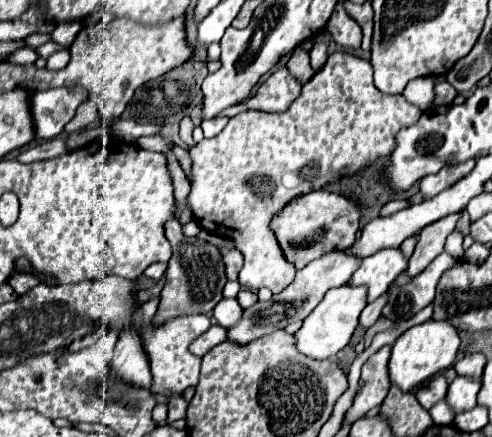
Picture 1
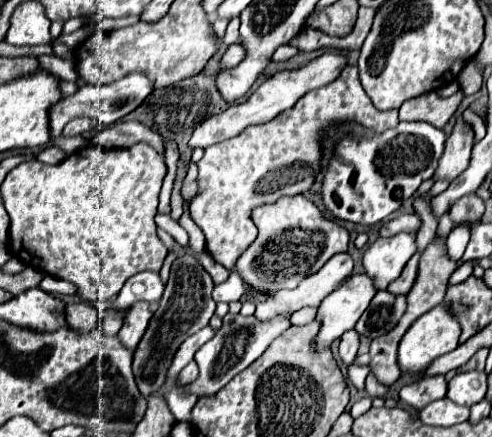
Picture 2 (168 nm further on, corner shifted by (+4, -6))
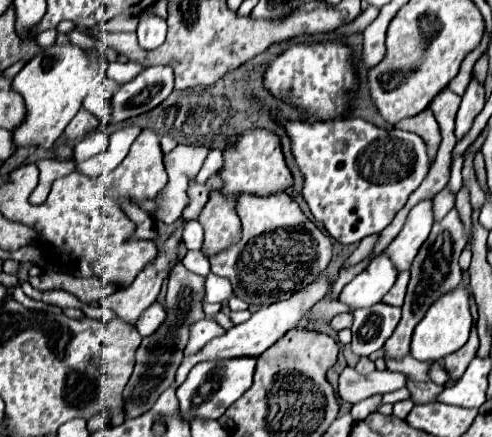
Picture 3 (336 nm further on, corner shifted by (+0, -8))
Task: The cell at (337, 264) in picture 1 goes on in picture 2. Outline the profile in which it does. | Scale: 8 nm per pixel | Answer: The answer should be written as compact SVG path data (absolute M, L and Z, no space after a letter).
M227 314L223 318L223 326L215 332L215 336L197 350L195 362L199 364L199 378L195 382L191 382L189 390L197 396L215 394L237 372L243 372L251 362L255 362L265 352L265 348L277 338L277 334L283 334L289 326L291 326L291 316L289 314L279 314L279 316L275 316L271 320L265 320L265 322L261 322L253 316Z

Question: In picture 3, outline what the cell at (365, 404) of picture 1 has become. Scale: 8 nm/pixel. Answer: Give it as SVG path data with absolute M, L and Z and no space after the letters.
M453 208L443 220L433 224L433 230L429 234L429 238L425 240L425 244L419 248L409 272L411 272L411 280L407 286L407 296L405 296L405 304L403 304L403 316L399 326L395 328L393 336L385 342L385 358L401 358L409 352L409 344L411 344L411 336L415 326L421 322L421 318L425 316L427 308L445 292L457 288L457 284L461 282L461 268L459 268L459 254L467 244L467 234L465 234L465 226L457 214L457 210Z

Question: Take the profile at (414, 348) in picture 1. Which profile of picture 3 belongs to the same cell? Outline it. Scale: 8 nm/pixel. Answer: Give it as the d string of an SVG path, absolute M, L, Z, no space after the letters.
M457 286L453 292L443 294L439 300L429 306L425 318L417 324L411 340L411 354L417 360L441 360L447 354L457 352L469 338L473 318L469 304L469 290L465 286Z

